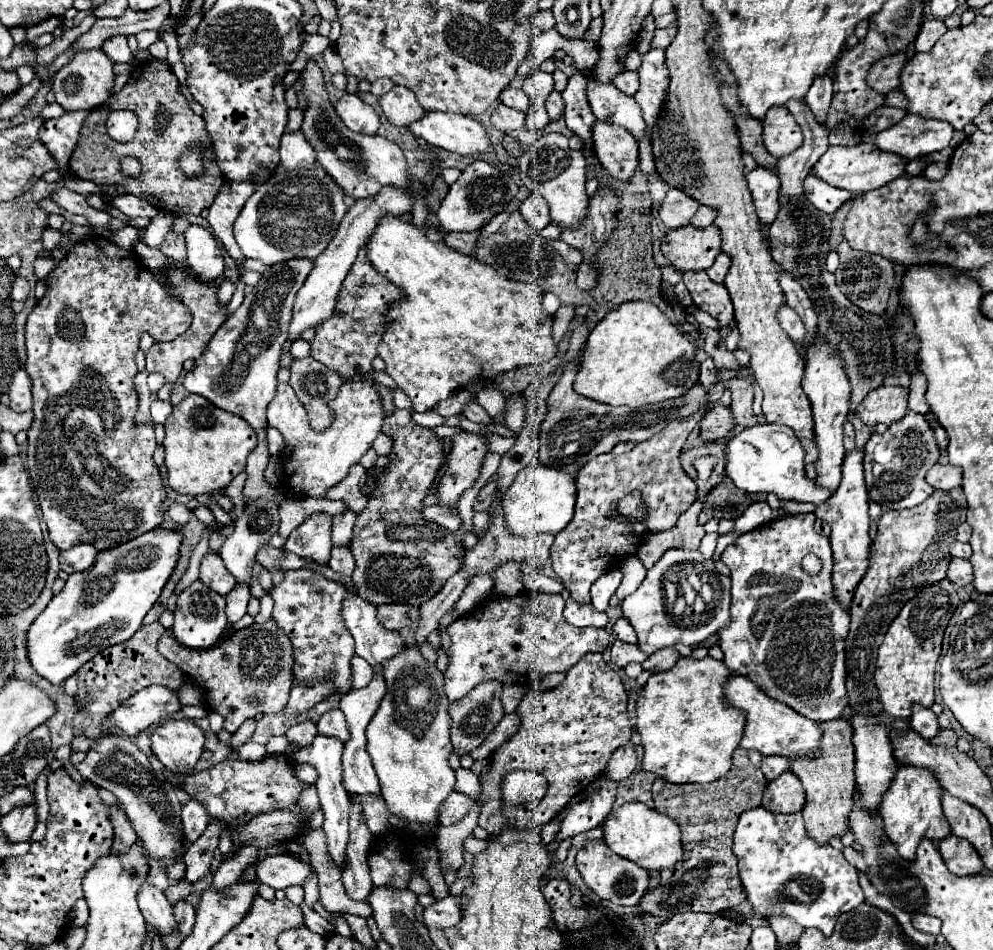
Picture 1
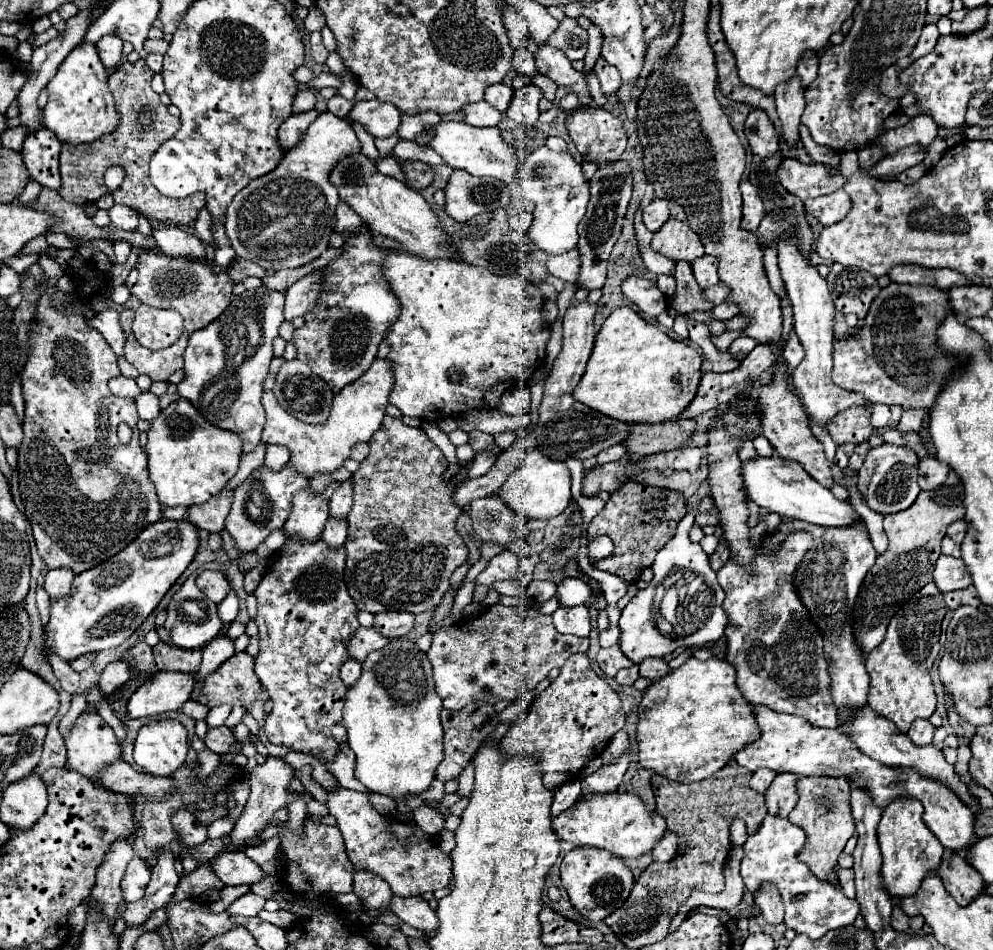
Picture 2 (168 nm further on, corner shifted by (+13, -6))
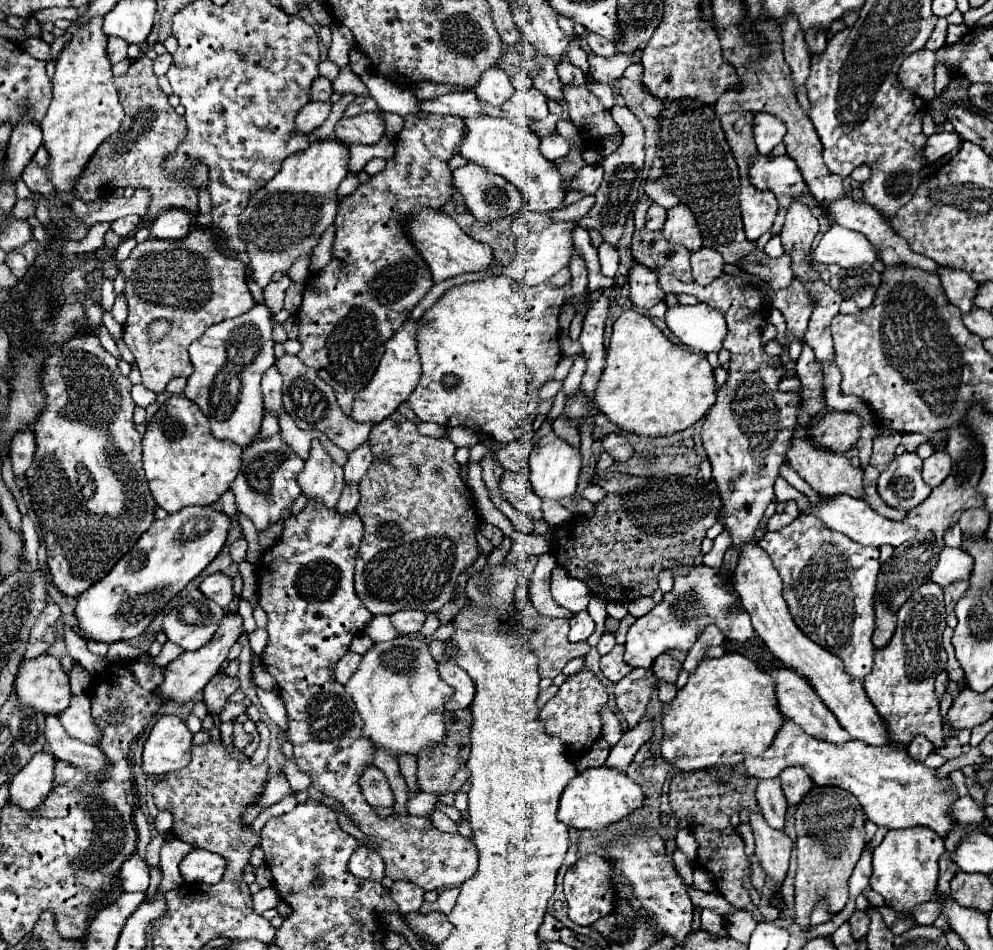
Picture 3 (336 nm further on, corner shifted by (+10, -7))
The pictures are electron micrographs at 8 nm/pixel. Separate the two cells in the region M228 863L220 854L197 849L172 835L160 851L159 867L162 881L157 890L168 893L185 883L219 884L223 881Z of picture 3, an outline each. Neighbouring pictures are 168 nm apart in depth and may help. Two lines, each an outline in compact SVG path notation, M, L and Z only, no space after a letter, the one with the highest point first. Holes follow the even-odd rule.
M172 835L166 839L166 843L162 845L160 851L159 867L162 870L162 881L157 890L168 893L170 890L179 888L184 882L180 875L180 864L182 859L193 850L197 850L197 846L184 842Z
M197 849L190 852L180 864L180 875L185 883L219 884L223 881L228 863L220 854Z

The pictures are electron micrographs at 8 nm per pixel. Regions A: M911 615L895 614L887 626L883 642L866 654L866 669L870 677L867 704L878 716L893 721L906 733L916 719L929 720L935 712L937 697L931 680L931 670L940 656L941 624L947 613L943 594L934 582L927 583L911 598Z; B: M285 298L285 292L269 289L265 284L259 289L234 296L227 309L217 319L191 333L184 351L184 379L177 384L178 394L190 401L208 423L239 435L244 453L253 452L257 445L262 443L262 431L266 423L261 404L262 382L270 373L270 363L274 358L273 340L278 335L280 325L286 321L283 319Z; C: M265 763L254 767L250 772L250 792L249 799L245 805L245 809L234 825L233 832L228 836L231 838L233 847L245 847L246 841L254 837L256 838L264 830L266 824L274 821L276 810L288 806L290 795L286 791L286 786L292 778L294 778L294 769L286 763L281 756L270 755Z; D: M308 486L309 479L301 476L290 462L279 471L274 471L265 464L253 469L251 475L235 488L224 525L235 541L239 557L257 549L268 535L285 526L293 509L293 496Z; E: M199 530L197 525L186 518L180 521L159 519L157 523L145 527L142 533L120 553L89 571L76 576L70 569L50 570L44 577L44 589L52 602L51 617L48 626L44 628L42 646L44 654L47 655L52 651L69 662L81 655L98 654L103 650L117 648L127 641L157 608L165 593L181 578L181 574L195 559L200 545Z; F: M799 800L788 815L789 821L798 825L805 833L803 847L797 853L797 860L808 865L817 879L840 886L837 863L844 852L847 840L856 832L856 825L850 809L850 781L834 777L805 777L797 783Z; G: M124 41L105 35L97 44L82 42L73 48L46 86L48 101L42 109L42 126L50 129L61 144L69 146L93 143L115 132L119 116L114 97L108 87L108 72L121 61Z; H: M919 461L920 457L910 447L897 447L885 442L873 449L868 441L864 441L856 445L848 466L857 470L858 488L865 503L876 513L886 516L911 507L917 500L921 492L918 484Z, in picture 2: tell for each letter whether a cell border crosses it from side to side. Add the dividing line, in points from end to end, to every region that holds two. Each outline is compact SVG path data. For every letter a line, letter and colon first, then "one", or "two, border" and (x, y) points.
A: one
B: one
C: one
D: one
E: two, border (76, 576), (72, 580), (68, 593), (52, 602)
F: one
G: two, border (96, 44), (95, 48), (98, 57), (109, 70)
H: two, border (872, 448), (865, 455), (862, 465), (857, 471)

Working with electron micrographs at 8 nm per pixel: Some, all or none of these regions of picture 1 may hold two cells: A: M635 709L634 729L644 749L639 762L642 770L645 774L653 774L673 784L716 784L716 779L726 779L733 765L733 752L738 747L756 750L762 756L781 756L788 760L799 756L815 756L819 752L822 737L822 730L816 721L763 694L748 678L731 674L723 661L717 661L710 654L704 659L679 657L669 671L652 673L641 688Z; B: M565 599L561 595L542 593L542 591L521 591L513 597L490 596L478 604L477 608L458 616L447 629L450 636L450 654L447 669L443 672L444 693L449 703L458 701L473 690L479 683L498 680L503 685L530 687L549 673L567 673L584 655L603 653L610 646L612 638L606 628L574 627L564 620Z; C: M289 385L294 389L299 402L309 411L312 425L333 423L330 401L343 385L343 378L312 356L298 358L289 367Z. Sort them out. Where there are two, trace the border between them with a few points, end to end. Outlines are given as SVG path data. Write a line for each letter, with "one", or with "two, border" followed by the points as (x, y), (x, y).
A: two, border (730, 673), (722, 683), (722, 692), (725, 700), (744, 715), (739, 746)
B: one
C: one

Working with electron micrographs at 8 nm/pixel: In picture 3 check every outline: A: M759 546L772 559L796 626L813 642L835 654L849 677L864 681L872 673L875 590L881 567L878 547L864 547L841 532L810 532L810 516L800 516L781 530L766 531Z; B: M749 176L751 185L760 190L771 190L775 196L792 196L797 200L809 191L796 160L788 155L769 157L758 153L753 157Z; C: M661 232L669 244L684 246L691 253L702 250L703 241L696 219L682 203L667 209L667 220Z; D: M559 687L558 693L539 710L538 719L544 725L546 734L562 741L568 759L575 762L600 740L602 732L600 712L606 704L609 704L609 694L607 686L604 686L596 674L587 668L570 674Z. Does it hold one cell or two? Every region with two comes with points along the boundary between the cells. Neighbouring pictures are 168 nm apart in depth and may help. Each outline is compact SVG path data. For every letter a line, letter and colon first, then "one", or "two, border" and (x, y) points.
A: one
B: one
C: one
D: one

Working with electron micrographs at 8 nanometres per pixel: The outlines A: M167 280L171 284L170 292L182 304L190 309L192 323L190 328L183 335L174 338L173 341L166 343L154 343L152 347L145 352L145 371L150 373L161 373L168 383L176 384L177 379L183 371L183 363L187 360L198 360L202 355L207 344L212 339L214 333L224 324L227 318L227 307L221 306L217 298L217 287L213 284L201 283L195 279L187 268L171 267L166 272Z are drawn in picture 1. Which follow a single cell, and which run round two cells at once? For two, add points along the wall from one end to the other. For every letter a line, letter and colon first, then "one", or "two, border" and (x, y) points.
A: one

